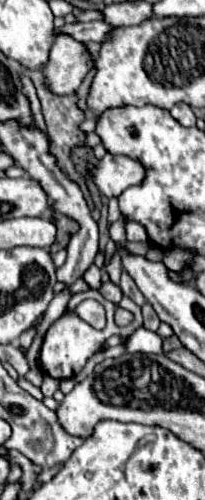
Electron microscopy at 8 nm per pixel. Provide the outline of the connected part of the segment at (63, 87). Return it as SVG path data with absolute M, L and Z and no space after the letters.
M58 36L44 66L44 84L52 94L68 96L80 86L88 70L92 70L92 58L84 44Z

